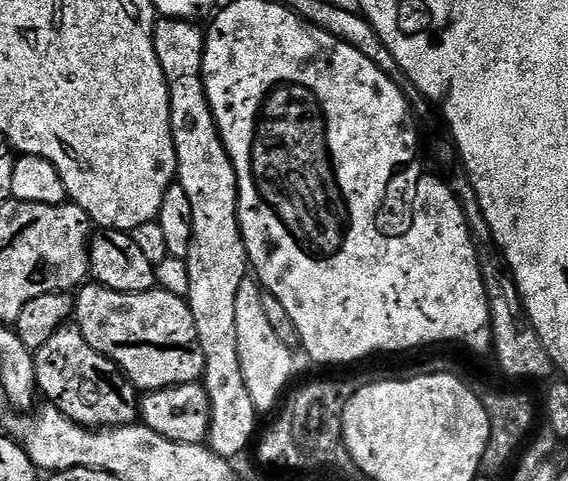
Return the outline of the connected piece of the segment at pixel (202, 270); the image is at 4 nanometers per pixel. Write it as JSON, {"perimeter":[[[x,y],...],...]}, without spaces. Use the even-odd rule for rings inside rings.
{"perimeter":[[[160,19],[156,22],[156,50],[158,51],[158,61],[162,63],[162,69],[168,80],[168,88],[171,89],[170,101],[172,111],[172,134],[174,135],[176,158],[178,159],[178,167],[176,168],[178,183],[182,187],[182,191],[186,191],[186,196],[190,198],[190,207],[194,211],[194,239],[192,246],[186,258],[188,262],[188,270],[190,271],[190,291],[186,298],[190,311],[194,315],[194,327],[198,327],[198,339],[200,346],[204,352],[204,375],[202,384],[204,389],[210,395],[210,407],[212,408],[212,422],[210,423],[210,431],[206,442],[207,448],[218,454],[220,457],[227,459],[235,459],[248,444],[257,436],[256,433],[256,417],[258,411],[254,407],[254,399],[250,399],[250,391],[246,389],[246,379],[242,377],[242,363],[238,359],[238,327],[234,316],[234,306],[238,300],[238,287],[242,287],[242,283],[249,276],[250,266],[248,264],[248,252],[244,246],[244,236],[240,230],[240,191],[238,189],[238,179],[236,178],[236,168],[232,162],[232,157],[228,154],[224,141],[220,137],[220,132],[216,126],[216,120],[212,114],[212,108],[208,102],[208,96],[204,90],[204,38],[206,36],[203,28],[195,21],[173,21],[171,19]]]}

